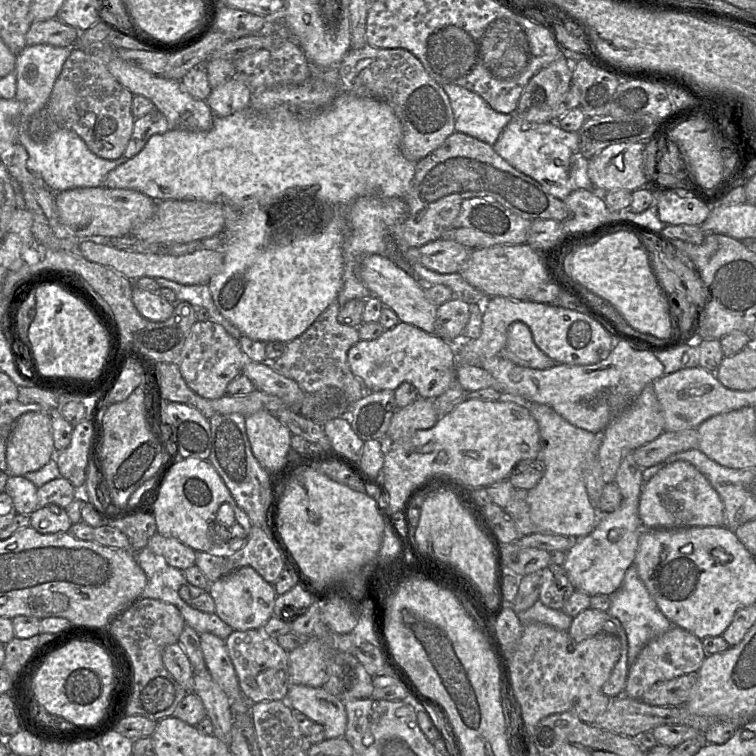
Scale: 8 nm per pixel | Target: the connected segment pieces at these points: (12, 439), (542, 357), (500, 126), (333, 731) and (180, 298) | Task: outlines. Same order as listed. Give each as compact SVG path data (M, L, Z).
M26 412L15 421L7 440L7 473L23 476L36 471L50 461L53 450L49 412Z
M523 322L512 323L507 332L507 342L502 356L527 368L544 370L557 365L535 344L529 327Z
M441 86L450 100L455 131L493 146L512 120L513 114L497 112L480 95L462 86Z
M291 684L286 702L292 710L321 725L326 740L344 736L347 725L344 703L322 687Z
M154 278L161 288L171 289L178 302L188 302L194 307L205 308L210 316L210 321L220 324L235 339L242 336L240 330L227 320L215 306L208 284L183 285L165 278Z

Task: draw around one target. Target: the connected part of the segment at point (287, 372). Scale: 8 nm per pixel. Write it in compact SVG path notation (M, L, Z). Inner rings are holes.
M335 299L302 335L286 344L285 353L275 359L273 369L296 381L305 393L313 393L328 386L337 387L346 393L351 404L355 404L367 390L351 372L347 354L360 339L358 328L341 325L337 321L339 310L340 305Z

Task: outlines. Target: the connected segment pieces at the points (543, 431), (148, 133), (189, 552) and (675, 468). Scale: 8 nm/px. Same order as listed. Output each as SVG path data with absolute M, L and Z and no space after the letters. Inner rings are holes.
M503 395L503 398L527 408L537 421L540 431L540 458L545 464L545 473L538 484L528 490L528 504L532 521L541 529L541 533L554 533L569 538L584 537L590 534L598 522L599 512L591 503L582 478L583 458L585 456L590 463L595 459L595 454L598 455L600 434L594 434L573 426L550 406L538 404L516 395Z
M156 108L145 116L135 119L133 133L123 157L133 158L145 147L153 135L164 134L168 130L168 120Z
M156 532L149 540L147 547L164 557L166 562L180 570L195 565L196 551L175 537L163 536Z
M675 461L666 465L642 487L639 518L647 529L724 526L723 502L707 478L691 463Z

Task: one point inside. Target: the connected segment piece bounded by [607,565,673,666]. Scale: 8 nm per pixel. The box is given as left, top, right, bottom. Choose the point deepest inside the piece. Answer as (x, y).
(642, 620)

